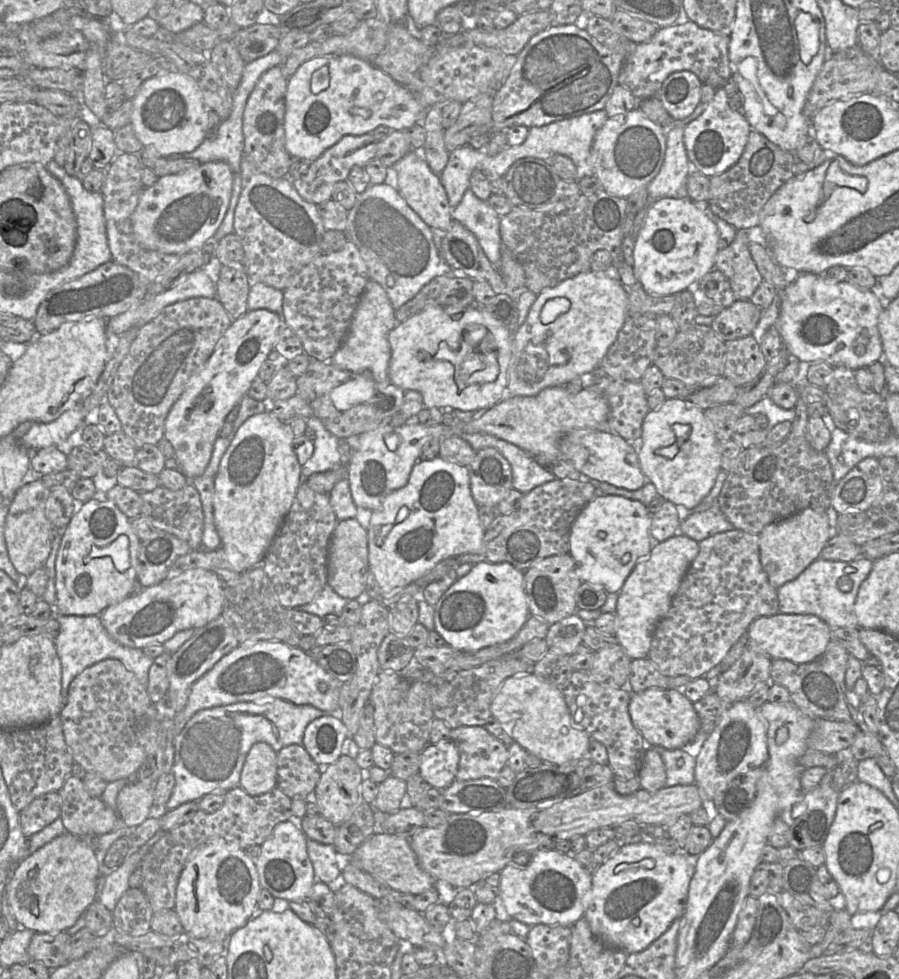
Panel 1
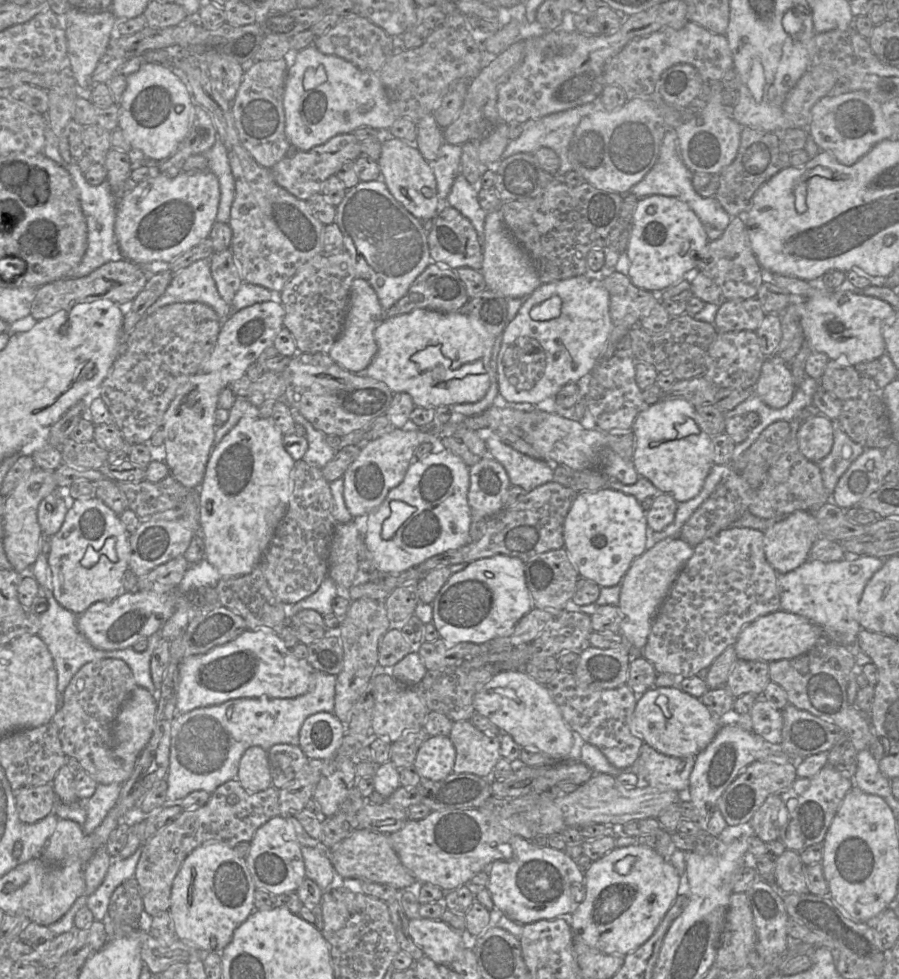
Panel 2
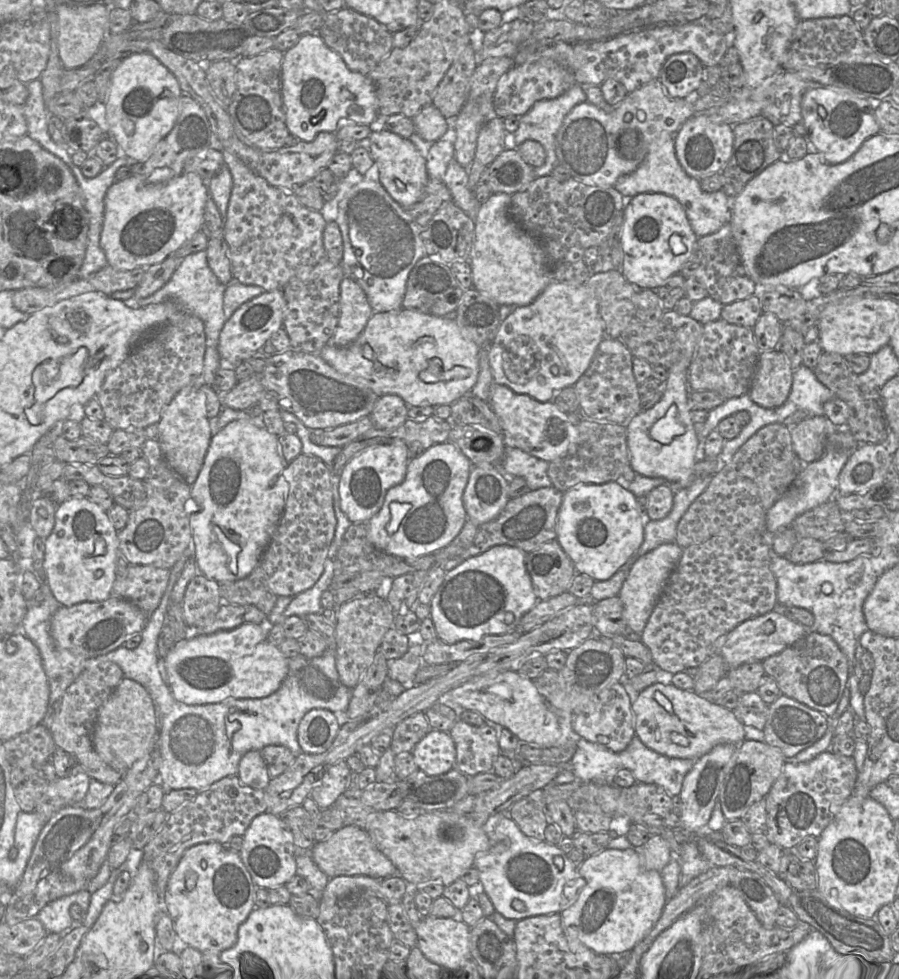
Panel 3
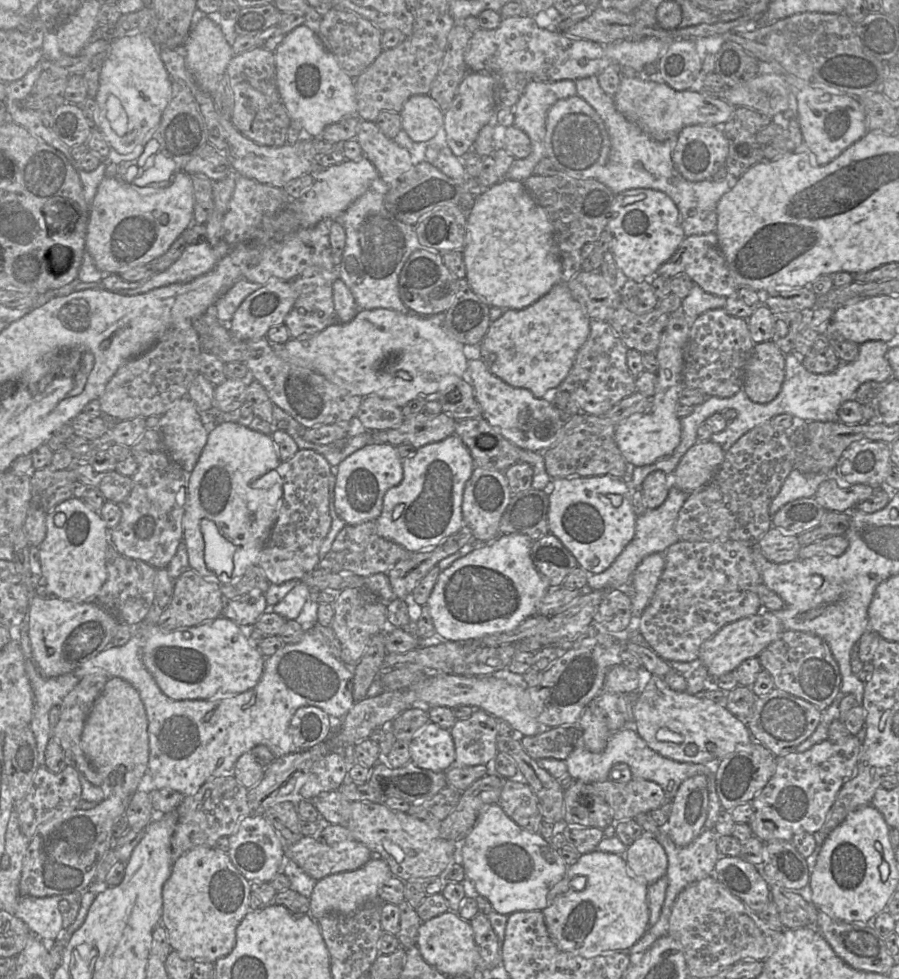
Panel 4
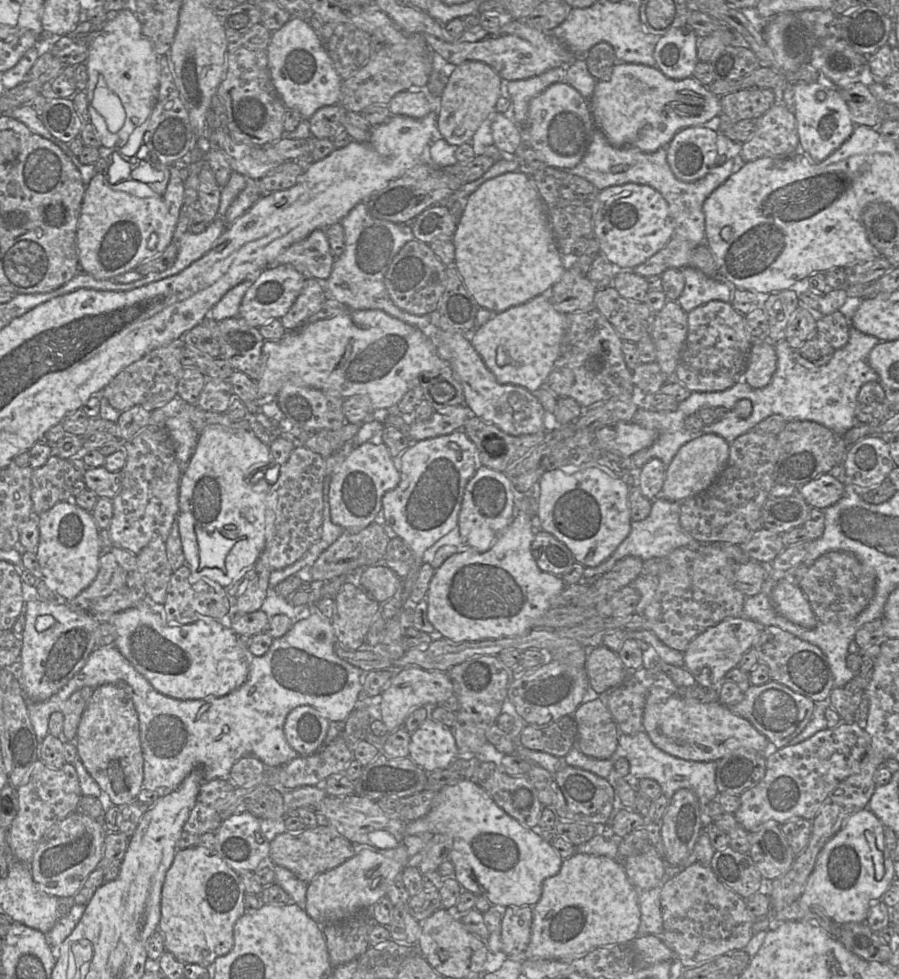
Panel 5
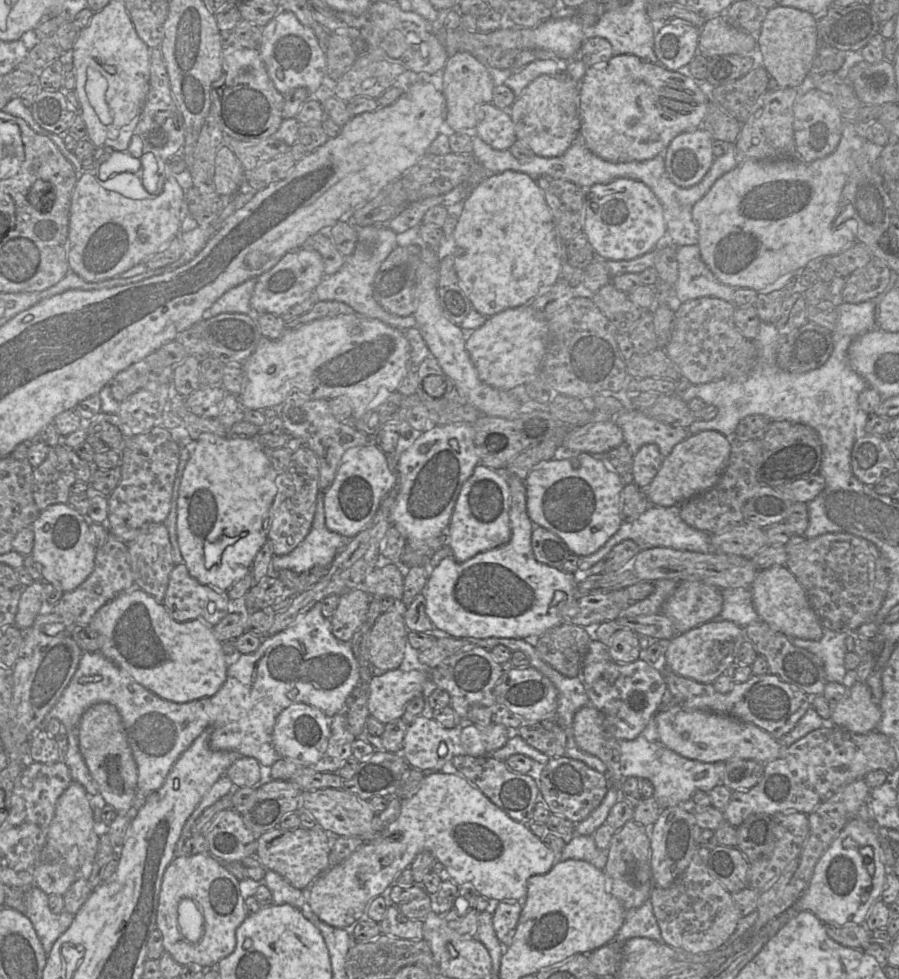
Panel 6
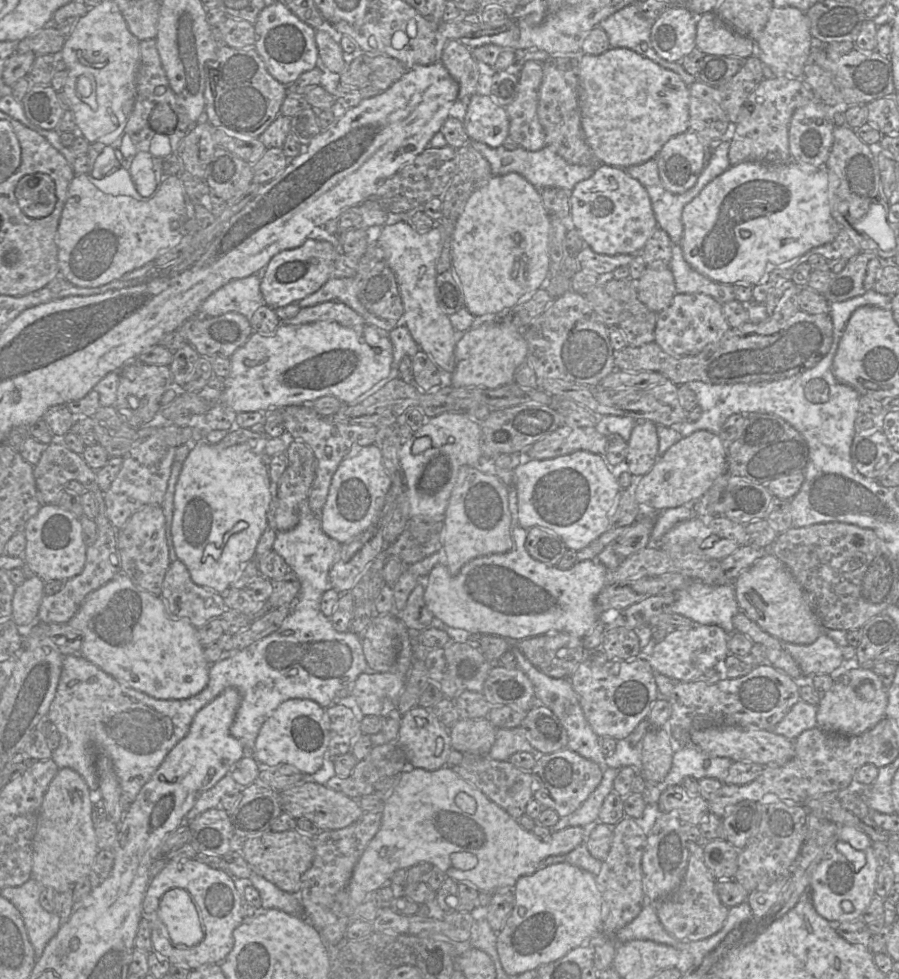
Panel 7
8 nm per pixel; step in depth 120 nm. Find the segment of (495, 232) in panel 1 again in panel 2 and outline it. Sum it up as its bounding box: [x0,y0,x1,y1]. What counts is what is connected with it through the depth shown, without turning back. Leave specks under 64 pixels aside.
[447,173,487,246]

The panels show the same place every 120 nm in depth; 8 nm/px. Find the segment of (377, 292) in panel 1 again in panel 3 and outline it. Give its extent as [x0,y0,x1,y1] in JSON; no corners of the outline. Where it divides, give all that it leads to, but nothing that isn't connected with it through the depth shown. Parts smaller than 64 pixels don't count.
[332,279,373,347]

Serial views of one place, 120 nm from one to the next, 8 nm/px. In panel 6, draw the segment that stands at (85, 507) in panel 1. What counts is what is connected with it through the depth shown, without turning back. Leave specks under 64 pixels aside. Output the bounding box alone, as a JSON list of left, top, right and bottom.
[31,504,97,592]

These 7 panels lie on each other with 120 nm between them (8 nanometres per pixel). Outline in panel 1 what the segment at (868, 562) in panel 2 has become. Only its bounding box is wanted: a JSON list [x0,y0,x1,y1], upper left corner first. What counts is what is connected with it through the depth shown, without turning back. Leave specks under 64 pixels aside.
[777,557,876,629]

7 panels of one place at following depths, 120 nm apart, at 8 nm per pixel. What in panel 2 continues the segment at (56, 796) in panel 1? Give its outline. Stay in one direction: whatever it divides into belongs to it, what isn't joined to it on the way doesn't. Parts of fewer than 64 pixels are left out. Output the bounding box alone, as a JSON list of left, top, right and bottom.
[14,783,56,823]

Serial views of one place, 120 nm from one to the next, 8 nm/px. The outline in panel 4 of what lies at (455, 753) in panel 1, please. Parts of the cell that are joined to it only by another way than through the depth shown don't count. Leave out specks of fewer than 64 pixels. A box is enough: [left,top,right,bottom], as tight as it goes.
[410,722,455,772]

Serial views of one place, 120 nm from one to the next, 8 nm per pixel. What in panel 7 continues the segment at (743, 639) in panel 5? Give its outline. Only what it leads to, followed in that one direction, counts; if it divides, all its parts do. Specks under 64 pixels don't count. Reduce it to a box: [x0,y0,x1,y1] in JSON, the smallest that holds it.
[648,624,730,680]

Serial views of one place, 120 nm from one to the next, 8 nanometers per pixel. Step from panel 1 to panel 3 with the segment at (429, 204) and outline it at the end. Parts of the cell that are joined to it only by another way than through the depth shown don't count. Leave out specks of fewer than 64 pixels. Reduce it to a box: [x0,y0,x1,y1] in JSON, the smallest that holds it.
[363,129,429,208]

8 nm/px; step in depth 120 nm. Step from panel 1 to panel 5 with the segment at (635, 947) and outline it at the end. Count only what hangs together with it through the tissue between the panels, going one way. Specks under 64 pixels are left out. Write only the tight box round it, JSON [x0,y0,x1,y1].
[528,853,640,961]

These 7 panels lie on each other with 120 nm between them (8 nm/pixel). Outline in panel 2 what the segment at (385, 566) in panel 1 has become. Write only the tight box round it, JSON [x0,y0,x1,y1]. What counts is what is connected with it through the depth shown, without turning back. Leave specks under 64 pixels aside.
[363,445,472,573]

